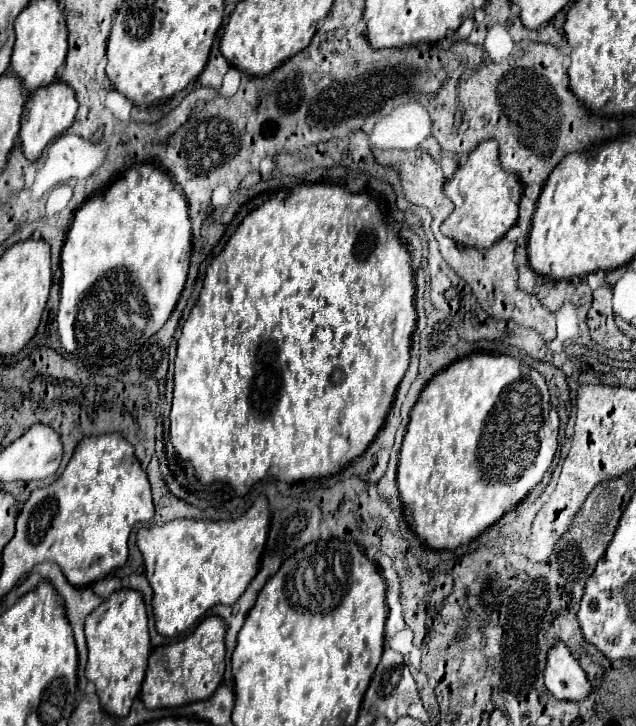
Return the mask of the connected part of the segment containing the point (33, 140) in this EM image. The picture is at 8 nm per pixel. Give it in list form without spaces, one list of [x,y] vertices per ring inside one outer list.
[[[54,80],[52,84],[32,92],[32,96],[26,102],[26,112],[22,114],[22,128],[20,128],[22,150],[24,150],[26,158],[28,160],[38,160],[42,150],[54,138],[58,138],[60,134],[64,134],[72,126],[76,110],[78,110],[78,104],[76,104],[76,98],[74,98],[74,90],[60,80]]]

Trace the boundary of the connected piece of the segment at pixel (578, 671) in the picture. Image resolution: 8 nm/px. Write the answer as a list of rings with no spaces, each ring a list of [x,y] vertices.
[[[554,642],[546,654],[544,684],[560,700],[584,700],[590,692],[584,670],[562,642]]]

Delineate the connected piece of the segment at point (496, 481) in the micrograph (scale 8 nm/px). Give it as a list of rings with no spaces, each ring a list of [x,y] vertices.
[[[482,352],[468,354],[468,356],[452,362],[448,368],[440,370],[424,386],[424,390],[420,392],[418,402],[414,404],[414,408],[410,412],[410,424],[406,428],[406,434],[404,434],[404,442],[402,442],[402,450],[400,450],[400,460],[398,460],[398,472],[396,472],[398,474],[398,492],[400,492],[402,502],[404,502],[404,518],[408,520],[408,524],[412,526],[416,536],[422,542],[426,542],[430,548],[434,548],[434,550],[454,550],[454,548],[474,540],[476,536],[480,536],[498,518],[502,518],[504,512],[514,508],[542,480],[544,472],[552,464],[556,448],[558,448],[558,414],[550,406],[550,392],[546,388],[544,378],[538,372],[534,372],[530,366],[518,362],[512,356],[482,354]]]

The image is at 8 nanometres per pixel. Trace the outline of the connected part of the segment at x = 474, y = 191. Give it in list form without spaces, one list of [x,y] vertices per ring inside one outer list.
[[[486,140],[474,152],[468,162],[462,164],[444,186],[446,196],[456,204],[454,212],[442,222],[442,234],[476,248],[488,248],[500,240],[518,220],[518,204],[522,198],[522,184],[516,174],[506,172],[500,164],[498,142]]]

